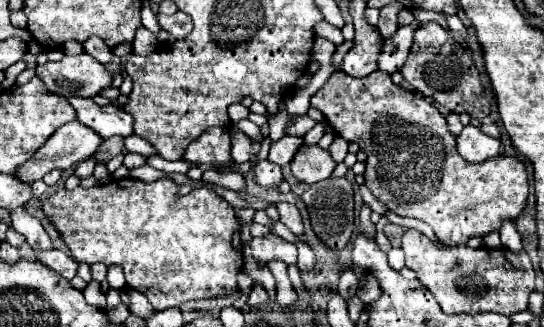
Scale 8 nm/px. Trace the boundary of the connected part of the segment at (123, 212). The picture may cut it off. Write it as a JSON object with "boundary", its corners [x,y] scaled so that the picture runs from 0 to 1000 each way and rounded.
{"boundary":[[[246,544],[202,550],[173,575],[110,575],[77,618],[77,642],[107,697],[140,801],[221,813],[232,838],[232,869],[272,905],[287,948],[320,942],[349,917],[438,893],[434,844],[445,826],[445,691],[430,654],[430,636],[375,569],[357,575],[342,599],[327,599],[327,569],[313,544],[294,544],[283,557],[257,557]]]}

